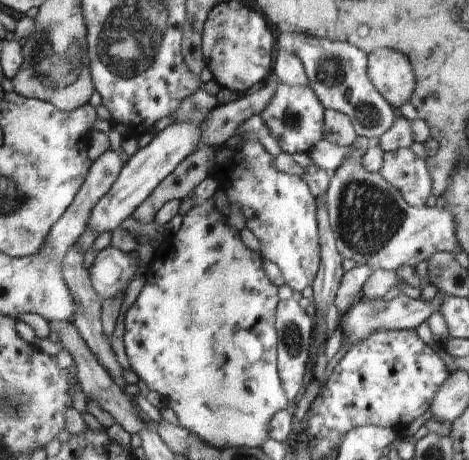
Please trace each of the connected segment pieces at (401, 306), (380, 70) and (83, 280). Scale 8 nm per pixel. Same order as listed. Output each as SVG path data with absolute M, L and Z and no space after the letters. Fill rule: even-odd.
M440 291L430 302L424 302L424 300L420 299L413 300L403 293L388 301L362 298L340 319L343 332L342 342L350 344L351 347L358 342L364 341L373 331L416 329L420 324L427 322L434 312L440 311L444 298L445 296Z
M386 47L368 54L368 77L395 110L411 102L416 76L408 56Z
M74 246L68 252L67 257L64 258L63 278L67 287L70 288L72 299L75 302L75 314L70 322L77 329L79 336L84 340L88 349L95 354L95 358L101 367L107 370L114 381L120 382L120 386L124 387L125 383L122 379L123 368L117 362L109 338L104 335L101 324L102 301L92 287L89 270L83 266L83 255L84 253L80 251L80 247Z

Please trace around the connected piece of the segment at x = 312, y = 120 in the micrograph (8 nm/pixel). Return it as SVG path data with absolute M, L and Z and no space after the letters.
M281 83L261 116L272 136L278 140L283 153L292 156L310 153L324 139L325 110L323 103L316 97L316 92L313 92L309 85L289 86Z

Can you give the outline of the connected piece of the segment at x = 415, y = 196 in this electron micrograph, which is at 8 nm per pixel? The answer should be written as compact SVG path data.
M410 148L384 153L379 174L402 194L410 207L426 207L433 188L432 176L425 160Z

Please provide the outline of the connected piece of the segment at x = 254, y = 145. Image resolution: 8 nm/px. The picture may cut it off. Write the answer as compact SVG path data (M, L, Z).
M238 134L232 136L216 148L216 169L214 173L221 171L228 175L228 188L226 194L228 201L245 217L246 227L254 233L260 242L258 252L264 261L268 260L282 271L284 284L293 291L301 292L312 287L316 274L321 266L321 245L319 242L319 223L317 220L317 201L309 190L307 183L301 177L279 172L273 163L273 156L266 152L266 148L260 142L244 140Z

